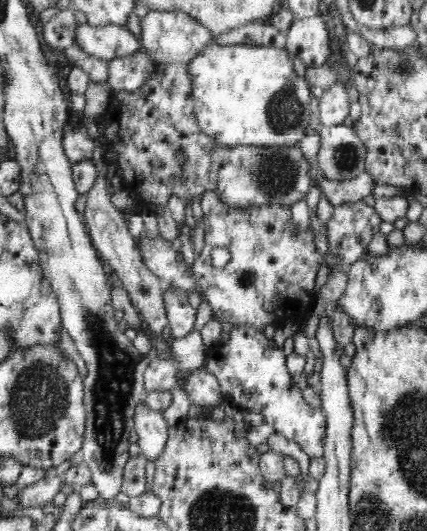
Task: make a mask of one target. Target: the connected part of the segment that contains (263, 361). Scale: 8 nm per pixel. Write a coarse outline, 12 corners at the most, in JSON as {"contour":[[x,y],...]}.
{"contour":[[233,327],[204,367],[227,401],[323,457],[326,414],[292,383],[283,349]]}

